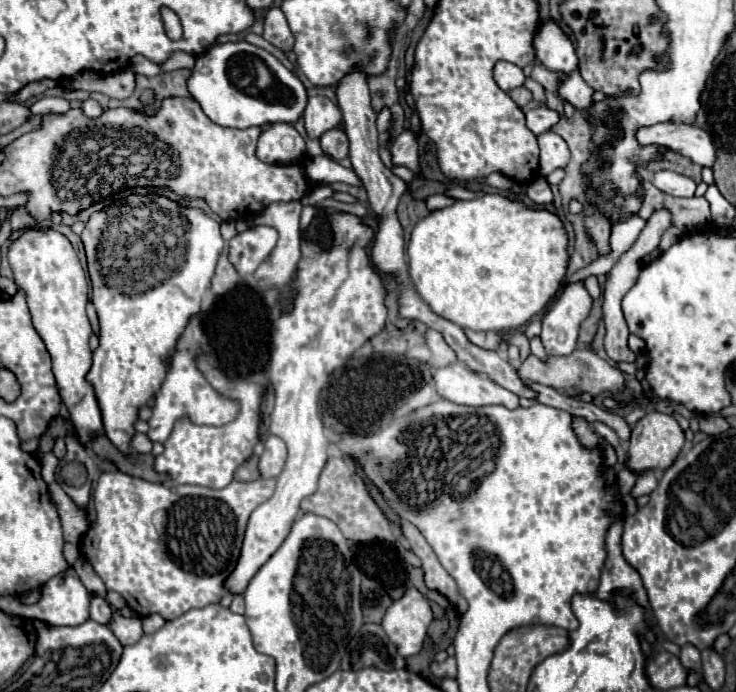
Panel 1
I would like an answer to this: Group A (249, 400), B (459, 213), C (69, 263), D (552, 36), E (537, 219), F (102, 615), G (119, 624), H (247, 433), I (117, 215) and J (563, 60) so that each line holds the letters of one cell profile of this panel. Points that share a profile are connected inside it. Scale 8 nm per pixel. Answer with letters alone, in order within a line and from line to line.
A H
B E
C
D J
F
G
I

